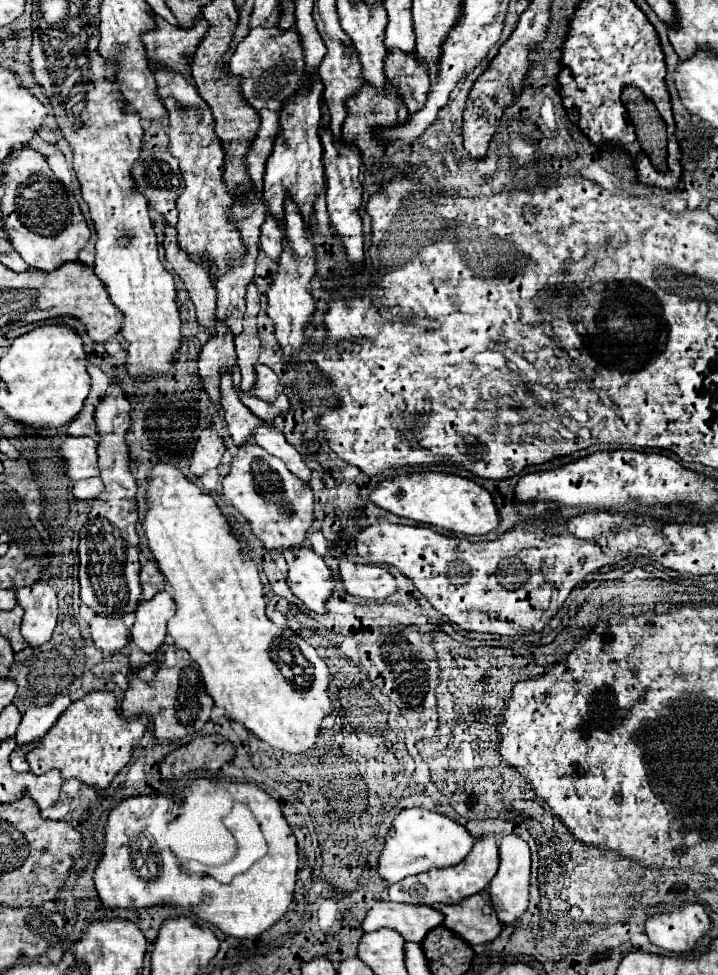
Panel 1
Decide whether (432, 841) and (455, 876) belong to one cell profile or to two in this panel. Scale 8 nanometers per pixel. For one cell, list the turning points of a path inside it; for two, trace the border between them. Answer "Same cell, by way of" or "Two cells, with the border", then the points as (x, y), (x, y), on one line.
Two cells, with the border (408, 877), (430, 871), (431, 869), (446, 869), (447, 867), (458, 865), (460, 860), (465, 859), (469, 855), (471, 849), (475, 846), (476, 840)

